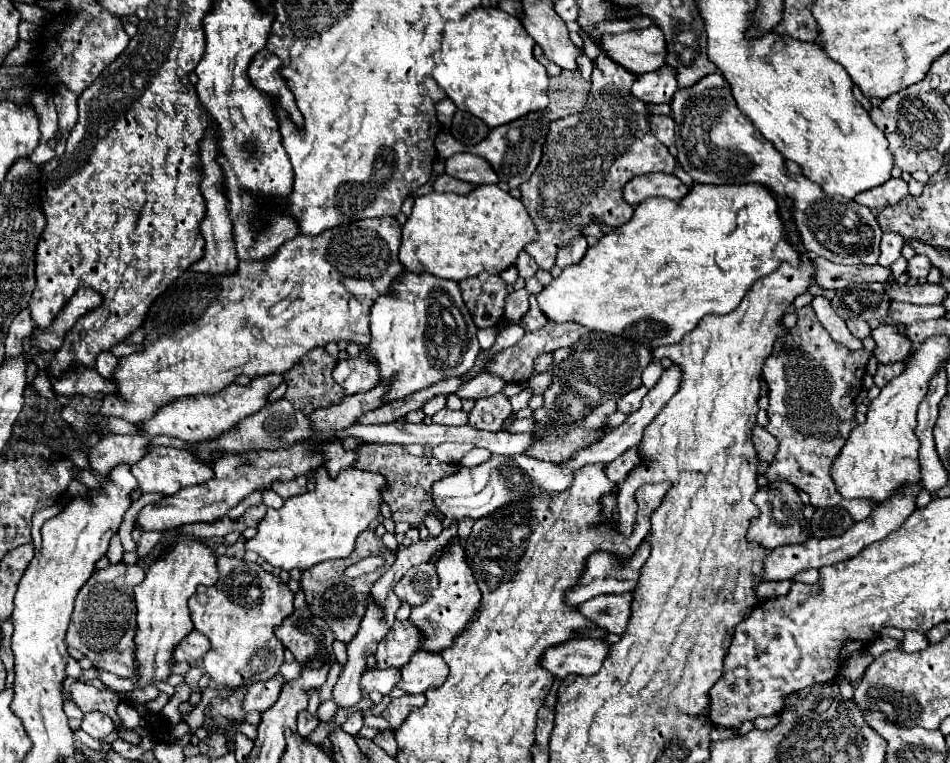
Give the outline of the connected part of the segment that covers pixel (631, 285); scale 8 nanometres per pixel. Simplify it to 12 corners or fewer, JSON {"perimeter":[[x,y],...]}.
{"perimeter":[[765,186],[649,198],[539,294],[643,346],[801,266]]}

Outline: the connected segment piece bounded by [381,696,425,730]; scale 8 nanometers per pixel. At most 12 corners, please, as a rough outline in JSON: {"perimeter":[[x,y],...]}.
{"perimeter":[[423,696],[393,698],[381,716],[397,730]]}

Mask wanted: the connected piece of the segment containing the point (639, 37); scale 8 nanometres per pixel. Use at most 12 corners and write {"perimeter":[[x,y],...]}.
{"perimeter":[[657,26],[601,36],[601,50],[631,74],[665,62]]}

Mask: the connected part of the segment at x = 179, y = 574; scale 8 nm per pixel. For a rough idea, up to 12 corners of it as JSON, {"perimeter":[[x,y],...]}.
{"perimeter":[[179,538],[135,586],[139,688],[171,676],[187,600],[219,580],[213,548]]}

